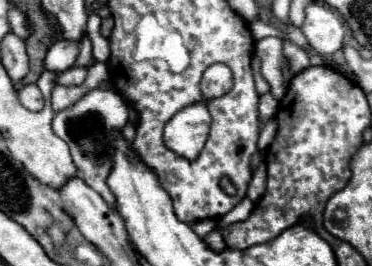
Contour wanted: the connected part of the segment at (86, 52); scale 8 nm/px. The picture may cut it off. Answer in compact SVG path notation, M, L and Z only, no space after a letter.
M84 36L80 43L80 60L78 60L78 66L92 66L95 62L92 58L92 45L89 37Z

